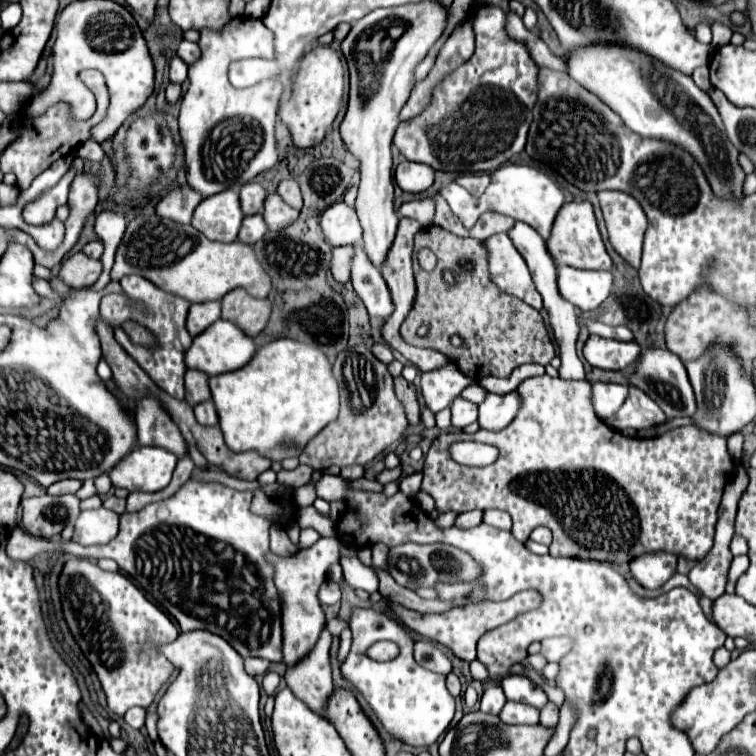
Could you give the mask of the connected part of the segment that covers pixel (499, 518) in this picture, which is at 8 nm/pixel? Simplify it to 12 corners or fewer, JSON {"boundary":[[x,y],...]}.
{"boundary":[[484,511],[484,523],[510,529],[512,519],[506,511]]}

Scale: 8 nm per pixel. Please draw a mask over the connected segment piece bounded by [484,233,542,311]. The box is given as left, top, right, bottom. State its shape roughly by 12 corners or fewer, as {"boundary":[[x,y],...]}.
{"boundary":[[506,233],[484,241],[500,291],[542,311],[526,261]]}

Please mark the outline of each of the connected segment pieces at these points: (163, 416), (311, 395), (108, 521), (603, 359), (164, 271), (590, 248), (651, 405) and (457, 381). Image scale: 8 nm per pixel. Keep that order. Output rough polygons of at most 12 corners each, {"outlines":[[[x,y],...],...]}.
{"outlines":[[[156,397],[136,401],[140,445],[188,455],[176,423]],[[276,339],[208,379],[230,451],[298,457],[338,417],[312,345]],[[82,511],[74,527],[80,545],[104,545],[118,533],[118,515]],[[590,335],[584,359],[620,371],[640,355],[638,343]],[[140,213],[112,279],[140,275],[188,303],[270,279],[250,245]],[[590,201],[564,203],[546,245],[556,267],[608,271]],[[638,387],[604,423],[616,431],[648,429],[662,409]],[[454,363],[420,373],[424,405],[438,413],[472,383]]]}

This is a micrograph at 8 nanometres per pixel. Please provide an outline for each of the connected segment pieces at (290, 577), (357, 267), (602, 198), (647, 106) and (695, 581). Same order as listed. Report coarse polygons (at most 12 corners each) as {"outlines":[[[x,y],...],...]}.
{"outlines":[[[336,537],[292,557],[268,551],[282,599],[284,663],[324,629],[318,589],[340,561]],[[356,243],[350,281],[370,317],[392,313],[390,291]],[[622,191],[598,201],[614,251],[638,269],[648,223]],[[588,45],[568,75],[628,129],[692,153],[718,197],[746,175],[690,75],[624,45]],[[736,465],[724,489],[714,547],[690,571],[690,583],[708,599],[726,587],[732,561],[736,503],[748,485]]]}

